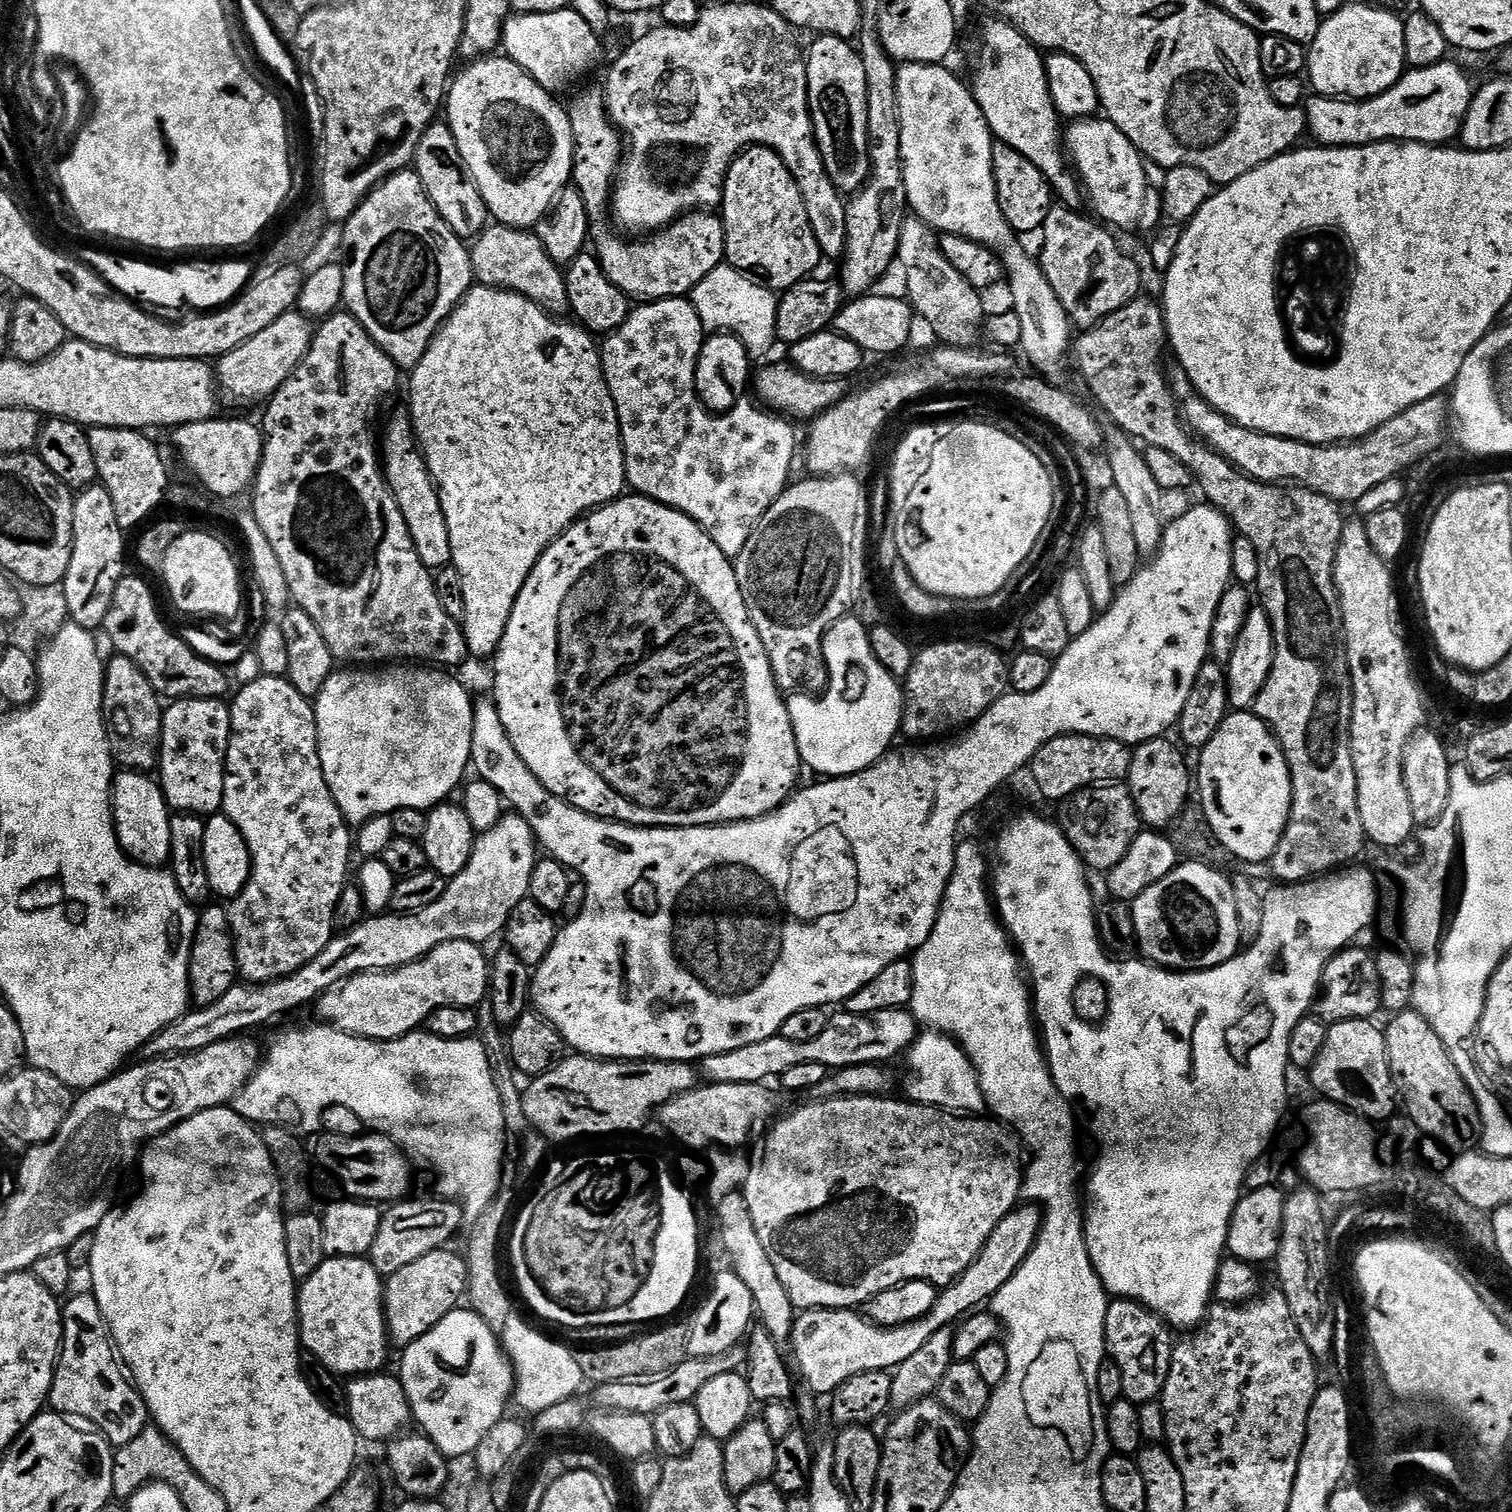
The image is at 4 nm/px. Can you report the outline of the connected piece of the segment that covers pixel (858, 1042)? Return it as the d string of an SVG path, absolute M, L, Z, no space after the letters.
M908 1008L878 1010L874 1014L837 1012L837 1016L829 1015L826 1030L822 1030L814 1042L790 1042L790 1038L777 1034L762 1042L750 1042L738 1050L707 1056L702 1062L703 1079L713 1084L762 1084L775 1081L786 1074L790 1066L799 1066L801 1062L818 1062L829 1070L849 1068L855 1064L880 1064L899 1052L900 1055L907 1053L918 1035L918 1021Z

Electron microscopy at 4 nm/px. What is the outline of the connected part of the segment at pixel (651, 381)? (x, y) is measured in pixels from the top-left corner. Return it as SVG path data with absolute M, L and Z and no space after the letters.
M691 299L653 300L636 307L629 311L622 327L605 339L608 341L602 344L600 353L620 423L627 487L686 514L710 534L722 554L729 558L740 556L742 546L750 542L750 534L754 534L766 510L790 483L788 475L796 460L797 425L752 398L740 400L728 412L709 412L696 393L696 363L706 333Z

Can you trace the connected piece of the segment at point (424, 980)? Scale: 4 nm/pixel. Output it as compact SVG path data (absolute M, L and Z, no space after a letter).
M450 940L445 944L440 944L434 950L430 950L420 960L414 960L409 964L403 964L400 968L393 968L385 972L360 972L356 976L350 977L349 980L344 980L340 984L336 984L330 990L326 990L320 995L320 999L315 1001L314 1009L321 1021L326 1024L331 1024L333 1028L340 1028L344 1032L348 1032L351 1036L365 1036L368 1040L396 1040L399 1036L406 1036L409 1032L415 1032L430 1018L430 1014L434 1014L436 1008L445 1008L446 1006L462 1006L463 1008L475 1008L484 997L488 995L488 974L490 971L490 960L486 955L485 949L478 944L471 944L469 940Z

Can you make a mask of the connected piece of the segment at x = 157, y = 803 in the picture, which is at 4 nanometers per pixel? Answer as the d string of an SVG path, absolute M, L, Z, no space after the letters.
M120 770L115 773L110 791L112 820L116 824L116 836L120 839L124 851L135 863L146 868L167 865L172 854L170 842L172 816L159 783L151 775L135 770Z

